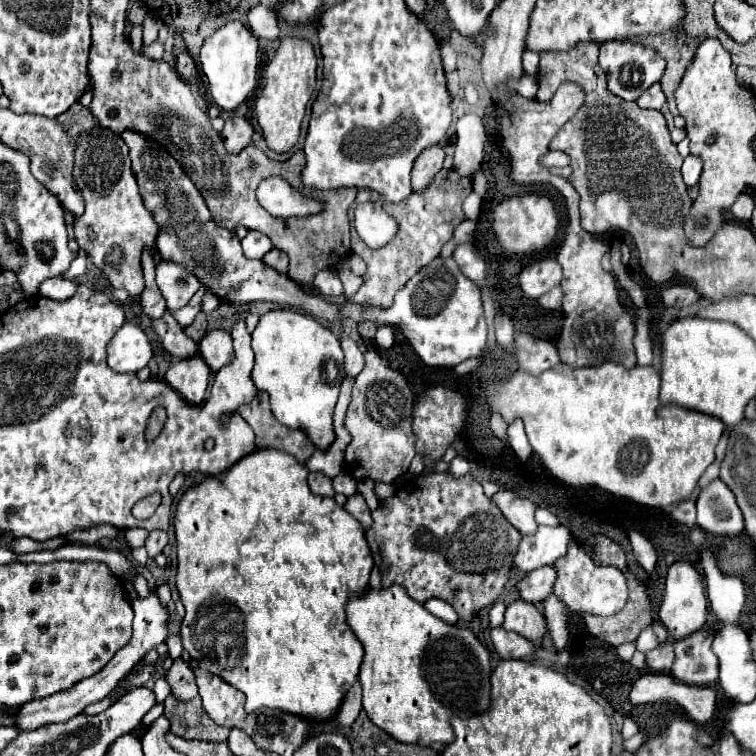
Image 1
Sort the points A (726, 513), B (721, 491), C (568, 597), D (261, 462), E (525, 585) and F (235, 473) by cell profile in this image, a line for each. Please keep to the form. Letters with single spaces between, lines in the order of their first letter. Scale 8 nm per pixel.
A B
C
D F
E

